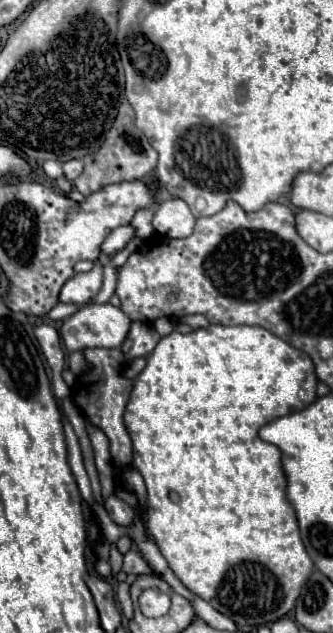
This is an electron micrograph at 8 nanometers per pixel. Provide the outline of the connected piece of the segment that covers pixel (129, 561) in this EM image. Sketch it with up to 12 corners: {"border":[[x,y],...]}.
{"border":[[137,549],[125,555],[123,571],[151,575],[149,563]]}

